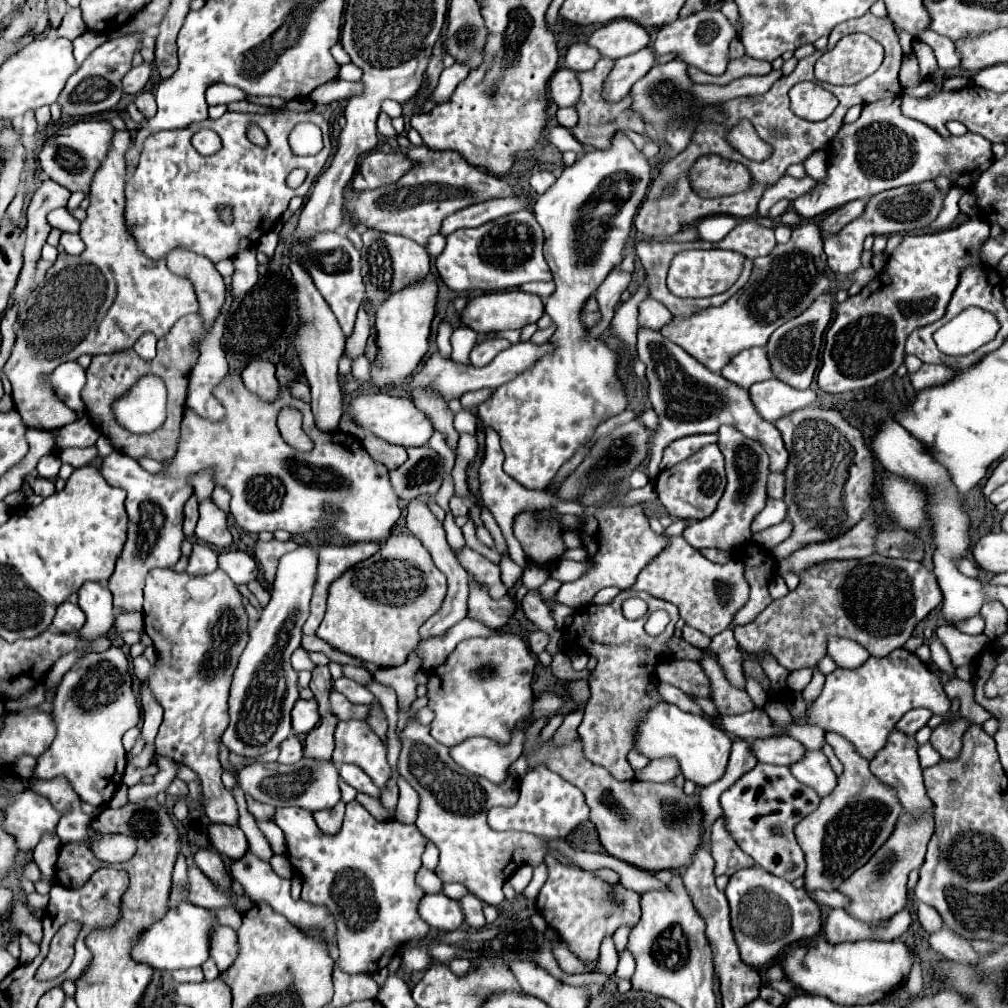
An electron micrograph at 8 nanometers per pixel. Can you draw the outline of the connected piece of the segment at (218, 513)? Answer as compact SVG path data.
M211 499L199 503L199 513L201 517L195 529L195 537L217 549L229 547L233 543L233 537L227 529L227 515L217 505L213 505Z

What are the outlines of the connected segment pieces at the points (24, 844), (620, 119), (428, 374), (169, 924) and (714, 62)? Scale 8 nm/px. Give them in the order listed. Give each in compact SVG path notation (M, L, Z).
M7 789L3 797L11 797L13 803L3 809L3 831L9 833L19 851L33 851L45 833L53 833L59 821L59 813L51 809L51 803L33 791L19 791L11 795Z
M601 59L591 71L585 71L585 73L579 73L579 81L581 81L581 87L583 87L583 93L579 97L579 103L575 105L577 111L579 111L579 123L571 129L573 137L583 143L585 147L599 147L599 149L605 149L609 145L609 139L611 135L617 131L617 129L633 129L637 133L643 133L645 125L641 121L641 117L637 113L631 113L629 109L629 103L631 103L631 97L627 95L623 101L619 103L607 103L603 101L601 97L601 85L607 77L607 73L611 71L611 65L613 61L611 59Z
M517 343L517 345L511 345L509 349L505 349L503 353L499 353L489 365L485 367L467 367L467 365L461 365L457 361L451 361L451 359L445 359L439 351L435 351L427 361L425 361L425 367L415 373L411 377L411 381L403 387L407 393L411 393L413 389L417 387L429 387L437 393L441 393L445 397L445 401L451 401L455 397L461 397L463 393L467 391L477 391L477 389L483 389L483 387L489 387L489 389L497 389L499 385L511 381L511 377L519 375L523 369L531 367L539 357L543 357L545 353L551 351L551 345L545 343L545 345L529 345L527 343Z
M179 903L177 909L171 907L161 921L153 923L147 931L141 933L139 941L135 943L133 957L161 971L201 967L209 959L209 943L215 925L217 915L213 911L197 907L193 903Z
M699 11L689 17L681 17L669 25L663 25L657 31L655 43L651 45L653 55L665 55L665 53L679 53L681 59L709 75L721 75L729 61L729 43L735 37L733 23L721 13L721 11Z

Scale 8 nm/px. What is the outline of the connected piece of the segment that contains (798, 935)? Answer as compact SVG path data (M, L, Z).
M759 865L735 873L727 883L725 895L731 907L731 929L735 933L741 961L755 969L773 965L789 945L809 941L821 931L823 911L807 891L795 889L789 881L767 873Z

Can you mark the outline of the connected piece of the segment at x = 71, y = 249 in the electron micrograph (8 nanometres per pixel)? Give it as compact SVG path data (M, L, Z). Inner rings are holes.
M65 233L65 235L61 237L61 245L65 247L65 251L67 251L69 255L81 255L83 249L85 249L79 233Z

